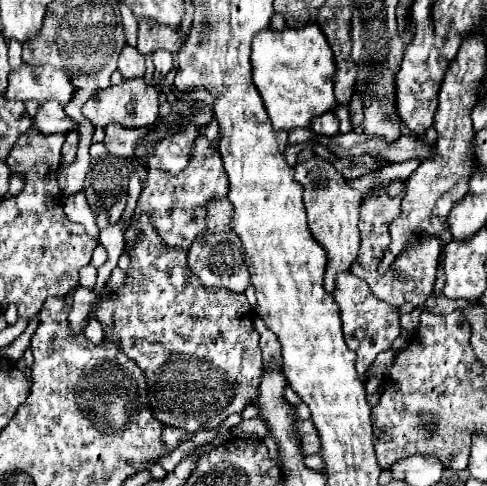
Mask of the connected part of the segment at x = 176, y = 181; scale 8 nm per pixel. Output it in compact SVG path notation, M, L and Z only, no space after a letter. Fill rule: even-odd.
M196 136L192 144L192 154L188 166L178 174L168 174L164 170L148 168L148 174L142 182L142 192L132 216L132 224L124 234L124 252L130 254L136 242L136 224L142 214L150 216L152 226L164 240L168 248L180 248L184 252L190 250L192 242L206 232L206 208L212 200L220 200L228 196L228 176L224 174L224 164L220 160L220 152L210 144L206 136Z

